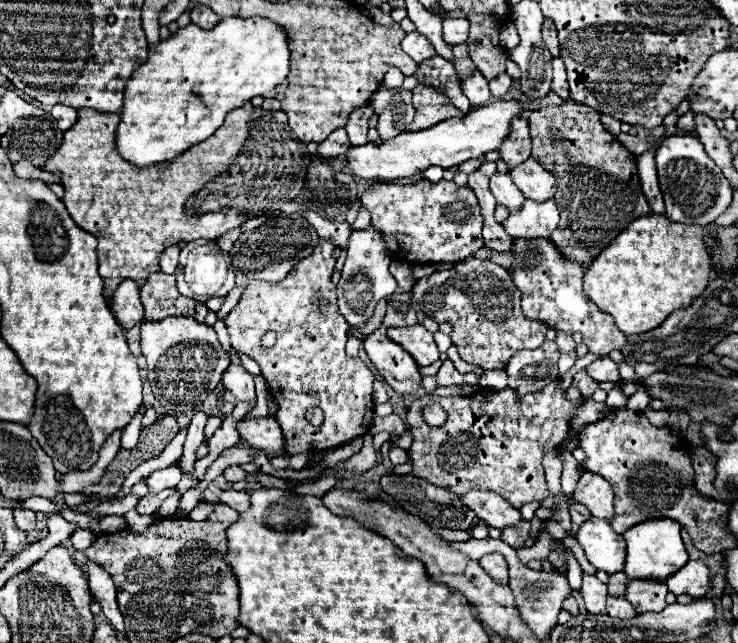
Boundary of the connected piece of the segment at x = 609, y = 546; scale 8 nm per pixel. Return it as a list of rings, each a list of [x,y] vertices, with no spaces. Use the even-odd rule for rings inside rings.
[[[590,518],[586,520],[576,540],[586,552],[586,558],[596,566],[596,570],[604,570],[606,574],[616,574],[624,568],[626,560],[626,542],[622,534],[616,534],[608,520]]]

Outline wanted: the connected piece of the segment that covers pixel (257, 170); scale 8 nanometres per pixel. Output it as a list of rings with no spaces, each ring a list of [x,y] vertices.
[[[252,104],[236,108],[226,116],[224,124],[208,140],[192,146],[190,152],[180,154],[176,160],[172,160],[172,164],[158,164],[156,168],[136,168],[134,164],[128,164],[126,160],[120,160],[120,156],[116,156],[114,134],[118,122],[118,114],[100,114],[92,112],[90,108],[78,110],[78,122],[64,132],[60,148],[42,166],[48,172],[60,172],[60,184],[64,186],[62,202],[66,204],[68,214],[82,230],[90,232],[98,240],[100,276],[104,280],[106,300],[110,300],[120,282],[134,280],[142,284],[152,272],[160,270],[156,256],[164,248],[174,246],[180,240],[190,242],[202,238],[216,242],[222,234],[226,234],[226,230],[238,228],[250,218],[278,210],[284,202],[294,200],[304,188],[308,156],[312,154],[308,146],[296,138],[282,110],[270,112],[254,108]]]

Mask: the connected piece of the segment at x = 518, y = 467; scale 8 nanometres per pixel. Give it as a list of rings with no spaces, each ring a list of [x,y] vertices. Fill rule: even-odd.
[[[558,380],[548,384],[548,388],[528,394],[528,396],[516,396],[510,388],[490,392],[480,390],[470,396],[458,396],[458,398],[442,398],[434,394],[424,394],[418,400],[412,402],[408,408],[406,424],[412,434],[412,448],[408,450],[408,456],[412,460],[412,474],[416,478],[422,478],[434,486],[448,488],[452,494],[462,496],[470,490],[490,490],[508,500],[510,506],[520,508],[528,502],[544,500],[550,492],[544,478],[544,466],[542,466],[542,452],[544,448],[560,448],[564,436],[570,428],[570,416],[578,406],[582,404],[582,398],[576,402],[566,400],[564,390],[558,388]],[[428,404],[440,404],[448,412],[448,420],[440,428],[432,428],[422,418],[422,408]]]

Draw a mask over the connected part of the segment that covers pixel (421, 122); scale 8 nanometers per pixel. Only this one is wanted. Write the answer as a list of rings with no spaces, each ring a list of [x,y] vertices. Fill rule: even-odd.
[[[416,86],[412,90],[412,104],[416,108],[416,116],[414,116],[414,122],[408,126],[410,132],[430,128],[442,120],[462,114],[442,92],[434,88]]]

